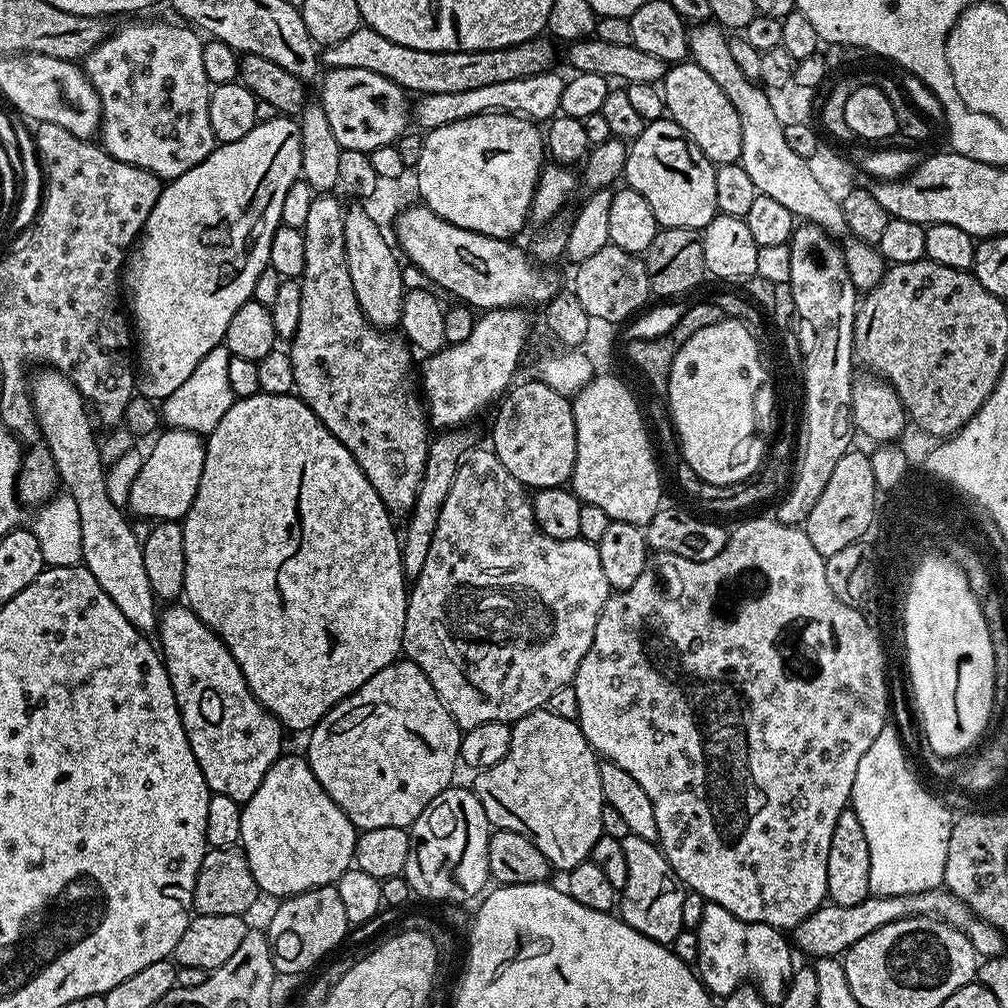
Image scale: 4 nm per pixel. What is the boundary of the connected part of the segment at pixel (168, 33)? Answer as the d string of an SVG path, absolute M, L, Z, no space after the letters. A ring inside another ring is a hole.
M140 20L137 24L124 24L82 61L84 75L100 99L99 135L104 136L104 151L122 162L150 170L164 182L176 180L186 170L198 166L218 144L210 126L210 85L206 66L202 66L204 40L199 31L175 23Z

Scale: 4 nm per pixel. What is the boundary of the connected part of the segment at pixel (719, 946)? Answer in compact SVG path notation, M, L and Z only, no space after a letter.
M705 903L703 907L700 928L695 929L698 938L695 963L698 965L698 975L704 987L713 997L723 998L731 994L737 986L747 985L747 980L753 980L756 983L753 984L755 991L759 992L769 1006L780 1004L794 973L794 948L786 939L785 933L767 924L765 928L748 928L748 932L744 932L744 928L736 928L736 936L732 936L734 914L717 904Z

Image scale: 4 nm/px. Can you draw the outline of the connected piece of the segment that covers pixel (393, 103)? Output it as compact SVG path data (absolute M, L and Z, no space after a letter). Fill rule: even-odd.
M328 68L325 73L318 103L326 110L330 130L334 130L341 149L371 154L378 146L395 144L405 135L408 120L410 124L410 100L403 88L390 82L390 78L382 78L382 74L374 74L374 70Z

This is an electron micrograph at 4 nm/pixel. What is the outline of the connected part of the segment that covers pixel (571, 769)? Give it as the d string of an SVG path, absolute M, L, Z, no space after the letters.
M547 707L538 708L515 721L506 758L494 766L477 771L476 781L471 781L470 787L478 802L482 802L482 810L486 810L486 818L493 829L505 828L530 838L530 842L542 850L553 869L561 868L561 873L567 874L591 857L594 842L604 835L602 810L605 802L600 777L601 761L584 737L579 723L571 715L559 716L556 712L548 711Z

